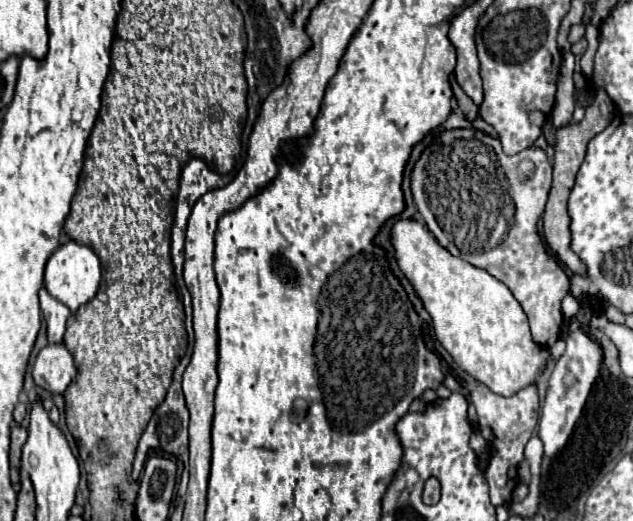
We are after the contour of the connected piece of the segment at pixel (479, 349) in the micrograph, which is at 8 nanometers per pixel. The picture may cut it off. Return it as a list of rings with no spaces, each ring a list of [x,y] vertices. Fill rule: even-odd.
[[[397,219],[391,227],[391,245],[399,271],[411,281],[433,319],[437,341],[463,371],[505,397],[539,379],[547,363],[547,349],[531,341],[527,317],[501,281],[485,269],[453,257],[417,219]]]

